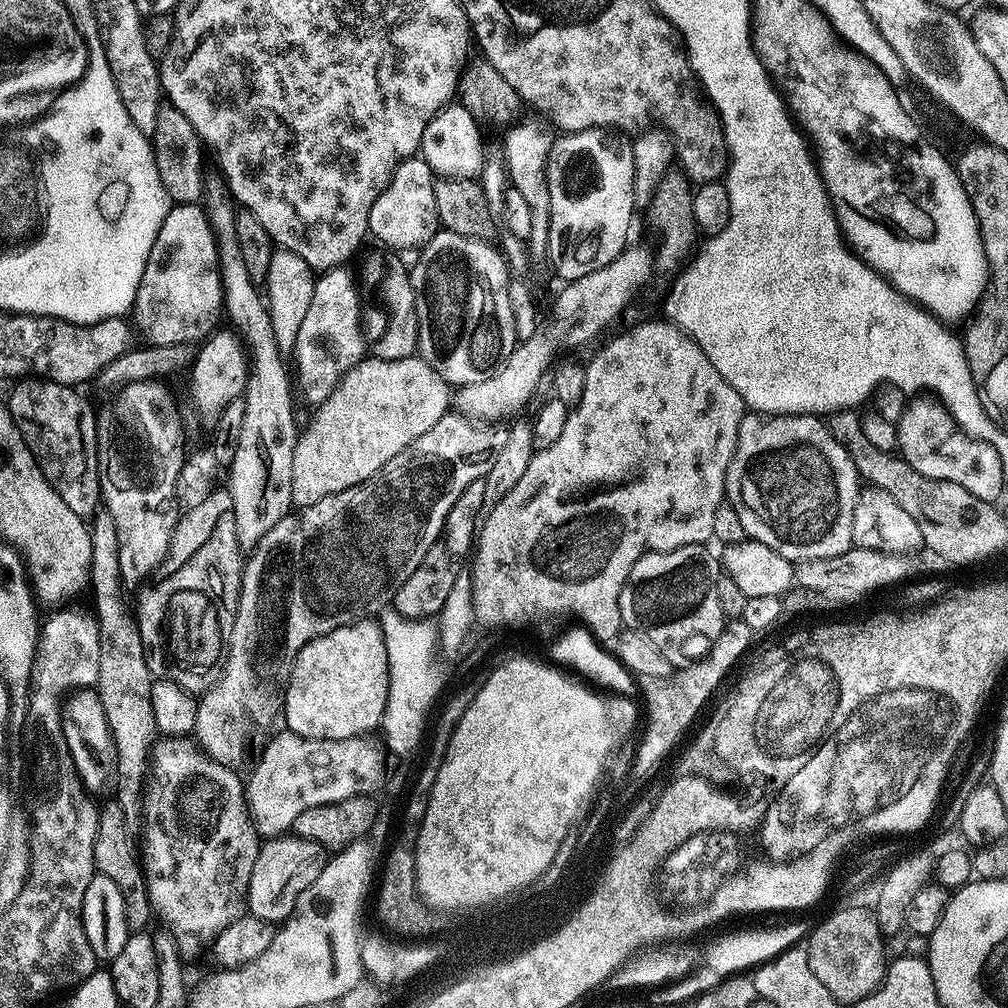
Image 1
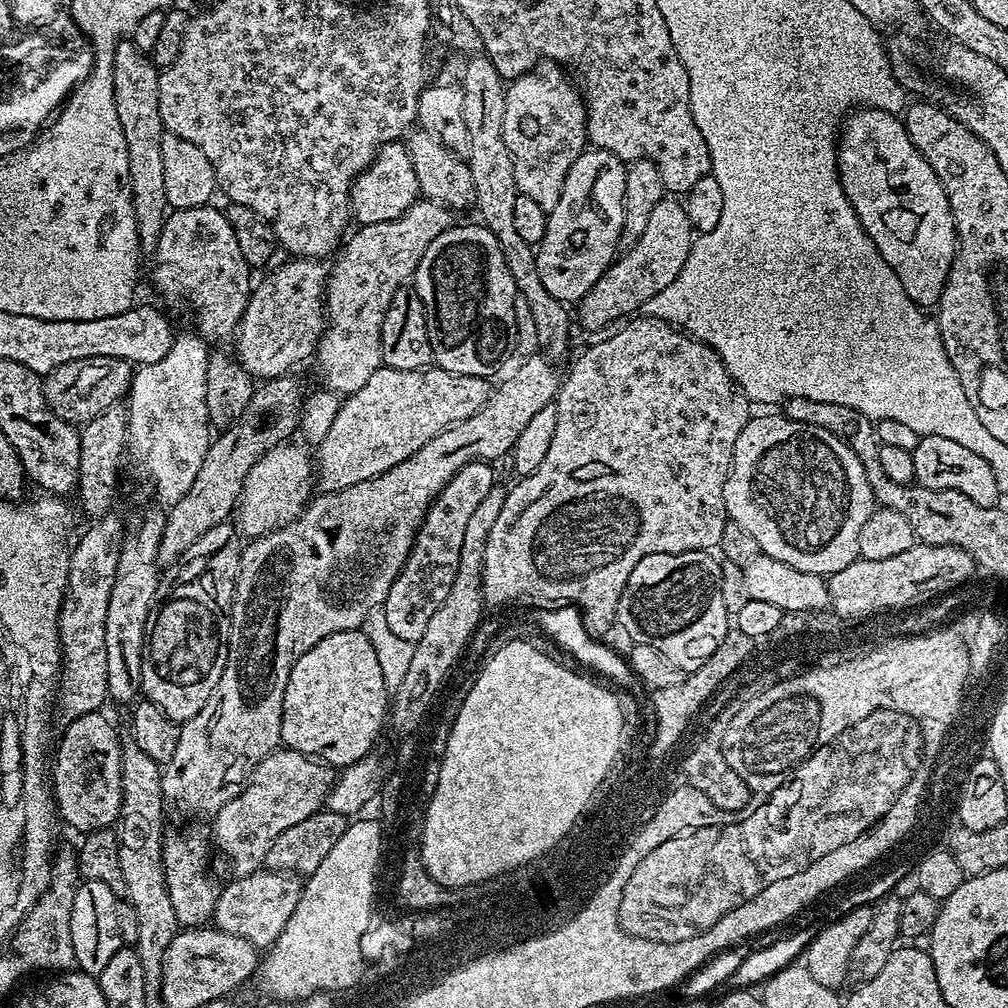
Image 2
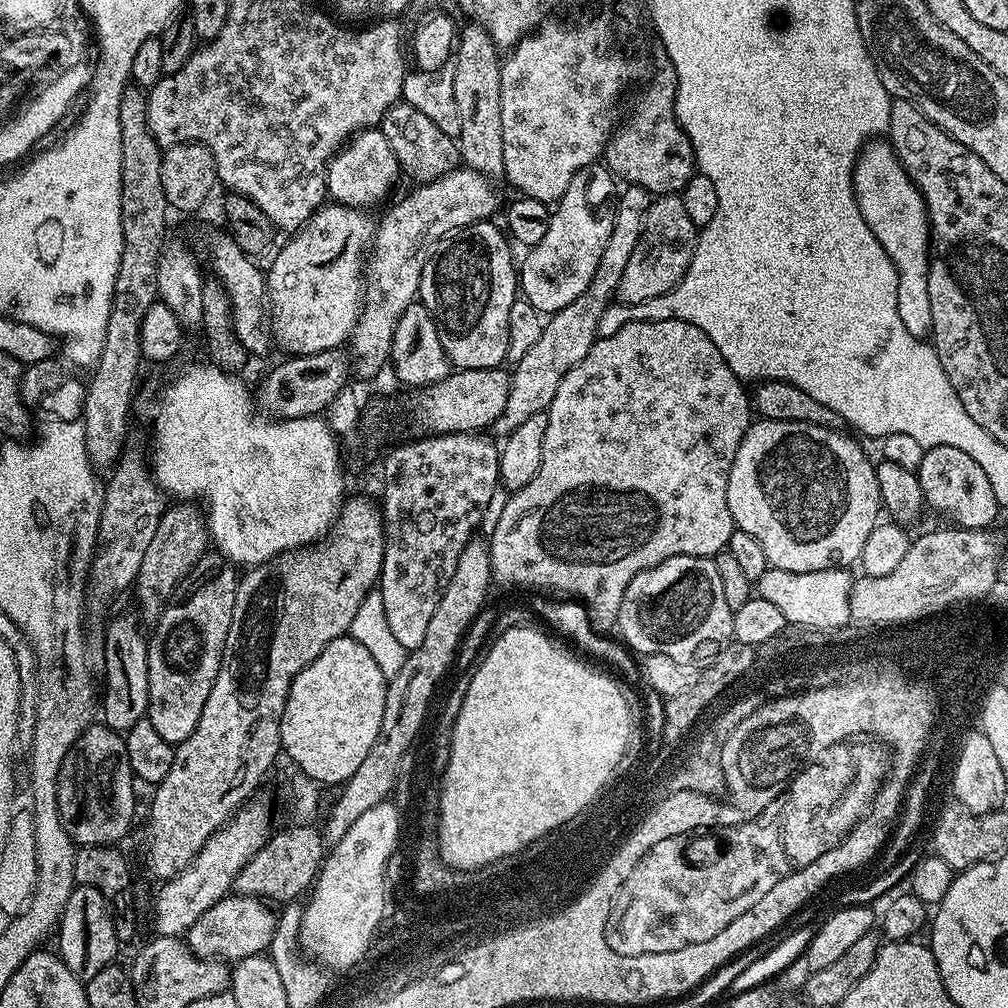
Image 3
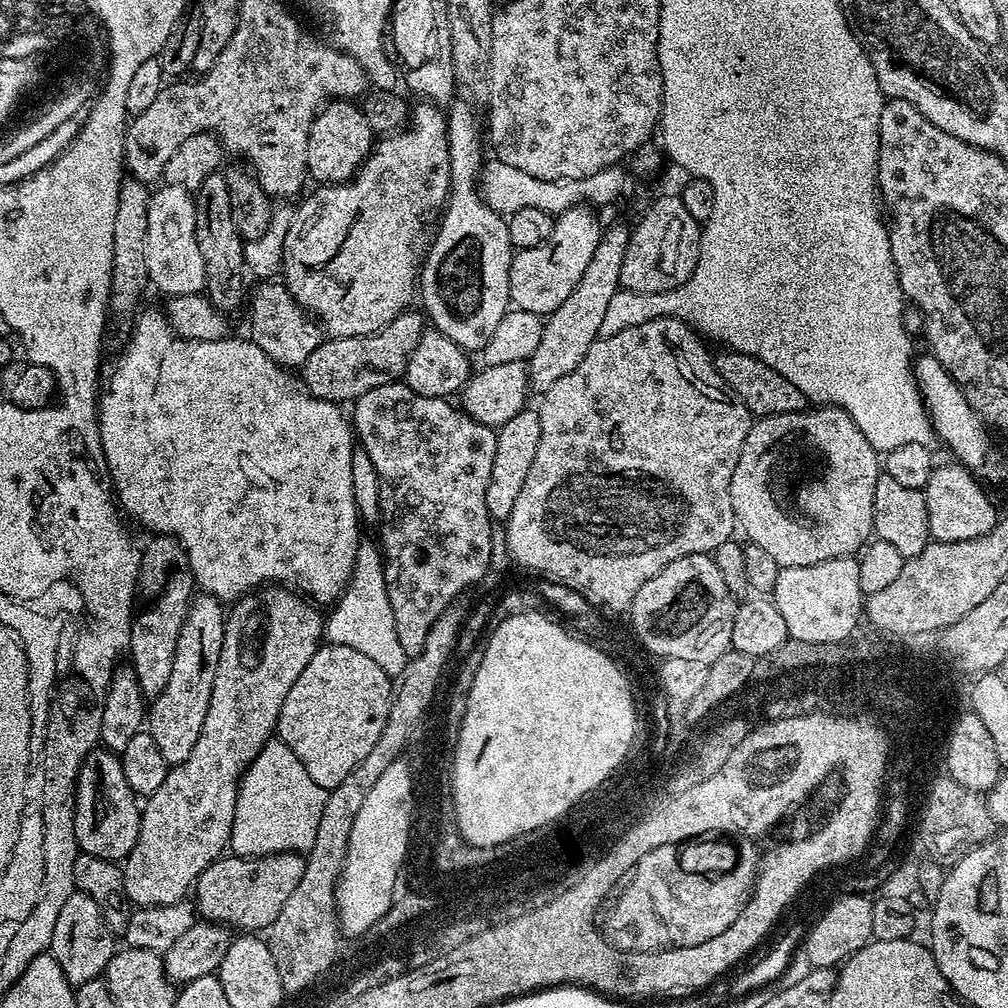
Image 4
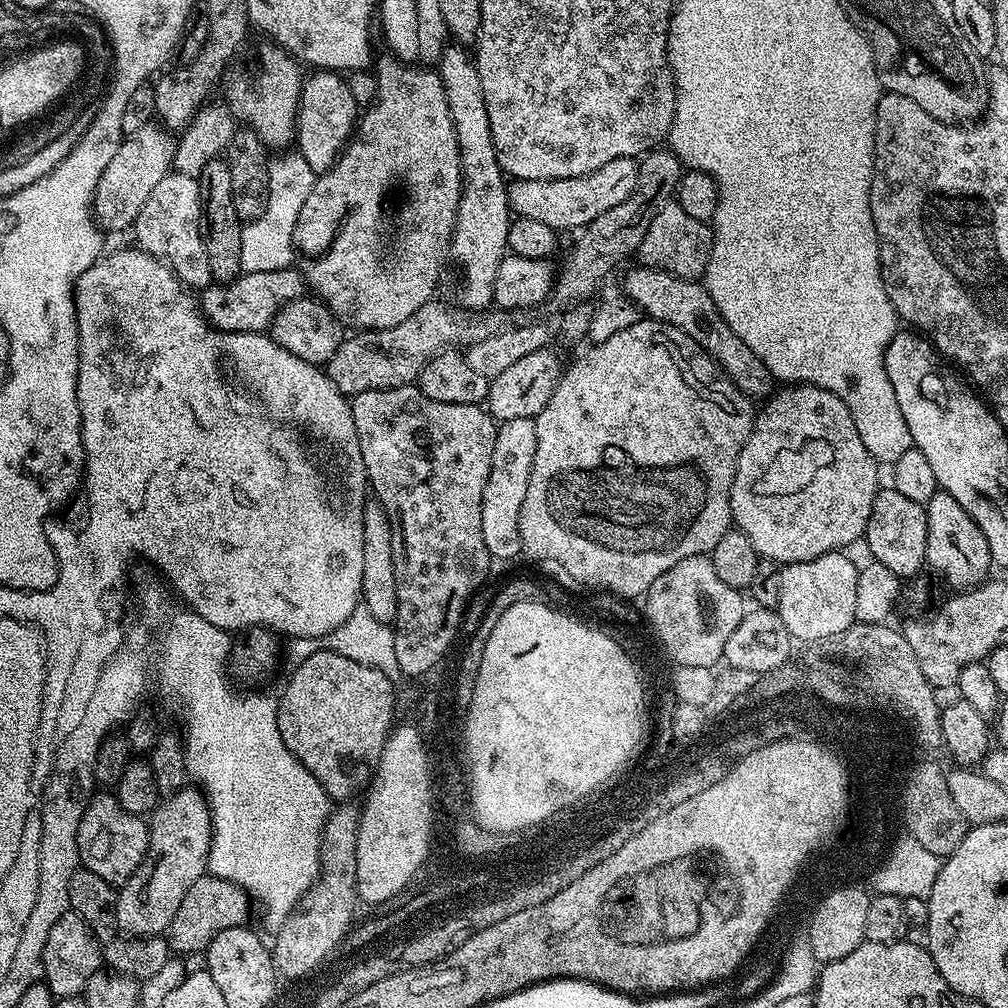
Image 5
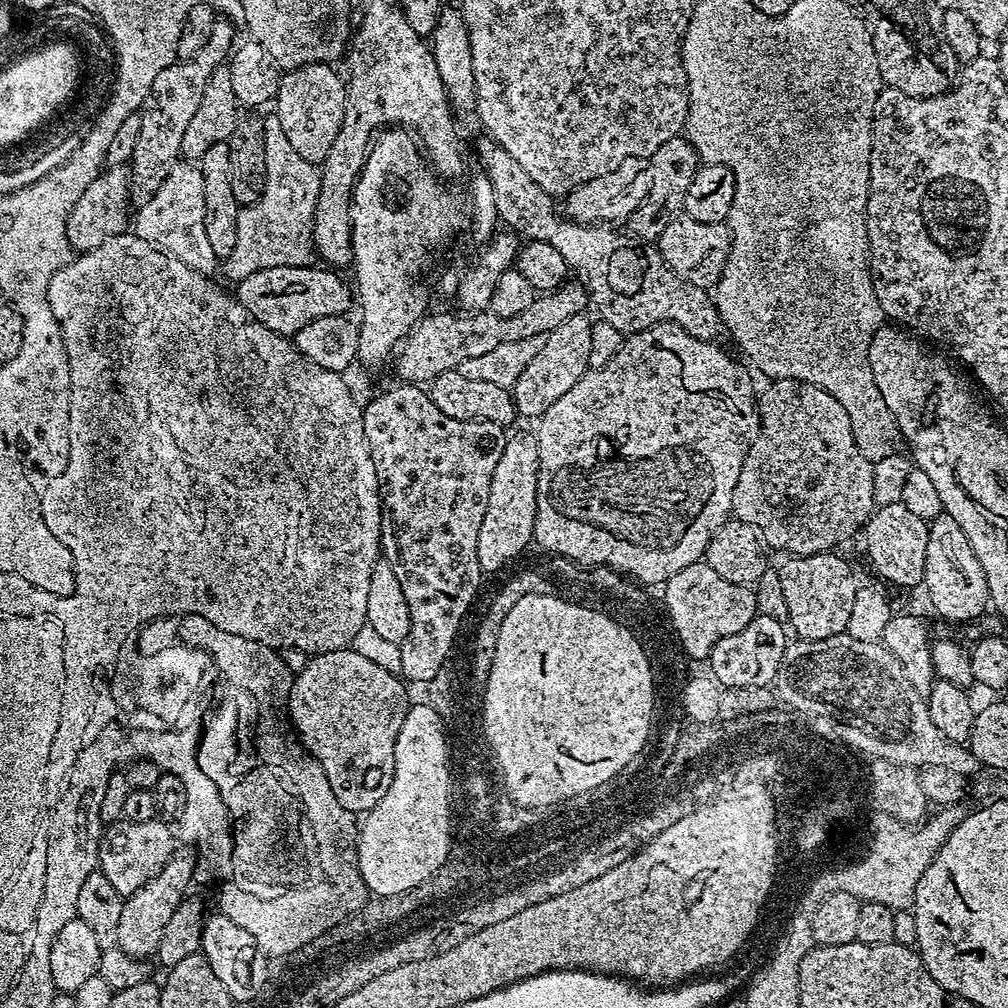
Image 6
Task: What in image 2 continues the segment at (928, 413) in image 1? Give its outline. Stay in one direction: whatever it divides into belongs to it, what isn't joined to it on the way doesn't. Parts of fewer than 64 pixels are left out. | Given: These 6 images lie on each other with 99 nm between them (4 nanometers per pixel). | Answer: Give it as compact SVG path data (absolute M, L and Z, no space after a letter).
M921 436L911 454L915 483L934 490L958 490L958 494L966 494L966 498L970 498L970 502L978 502L978 506L995 508L1001 503L1002 494L998 490L998 482L994 482L994 470L990 468L990 462L974 454L974 450L966 450L966 446L958 446L958 442L950 438Z

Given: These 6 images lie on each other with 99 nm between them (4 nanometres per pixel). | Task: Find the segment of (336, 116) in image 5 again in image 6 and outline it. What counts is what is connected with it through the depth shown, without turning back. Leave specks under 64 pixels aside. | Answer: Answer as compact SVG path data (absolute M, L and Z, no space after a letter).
M331 63L303 64L301 68L287 69L280 77L274 99L274 115L282 122L290 144L308 163L319 165L330 154L334 137L344 121L348 85L345 77L335 72Z

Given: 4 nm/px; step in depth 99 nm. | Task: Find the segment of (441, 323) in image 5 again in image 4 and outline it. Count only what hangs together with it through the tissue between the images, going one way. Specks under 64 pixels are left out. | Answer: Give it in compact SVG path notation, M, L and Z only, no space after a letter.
M405 310L384 327L381 332L369 336L337 336L325 339L310 354L302 369L302 384L308 395L334 404L343 405L344 400L355 402L366 390L374 386L397 383L403 377L410 356L426 331L426 316L423 311Z

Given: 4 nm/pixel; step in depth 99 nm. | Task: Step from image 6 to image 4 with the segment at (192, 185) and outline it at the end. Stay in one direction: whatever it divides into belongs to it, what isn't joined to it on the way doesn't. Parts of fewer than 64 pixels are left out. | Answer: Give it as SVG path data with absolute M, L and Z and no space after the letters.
M165 183L163 187L157 187L148 201L146 270L151 287L165 292L168 298L203 293L206 262L202 258L202 250L198 250L196 201L193 193L177 184Z

